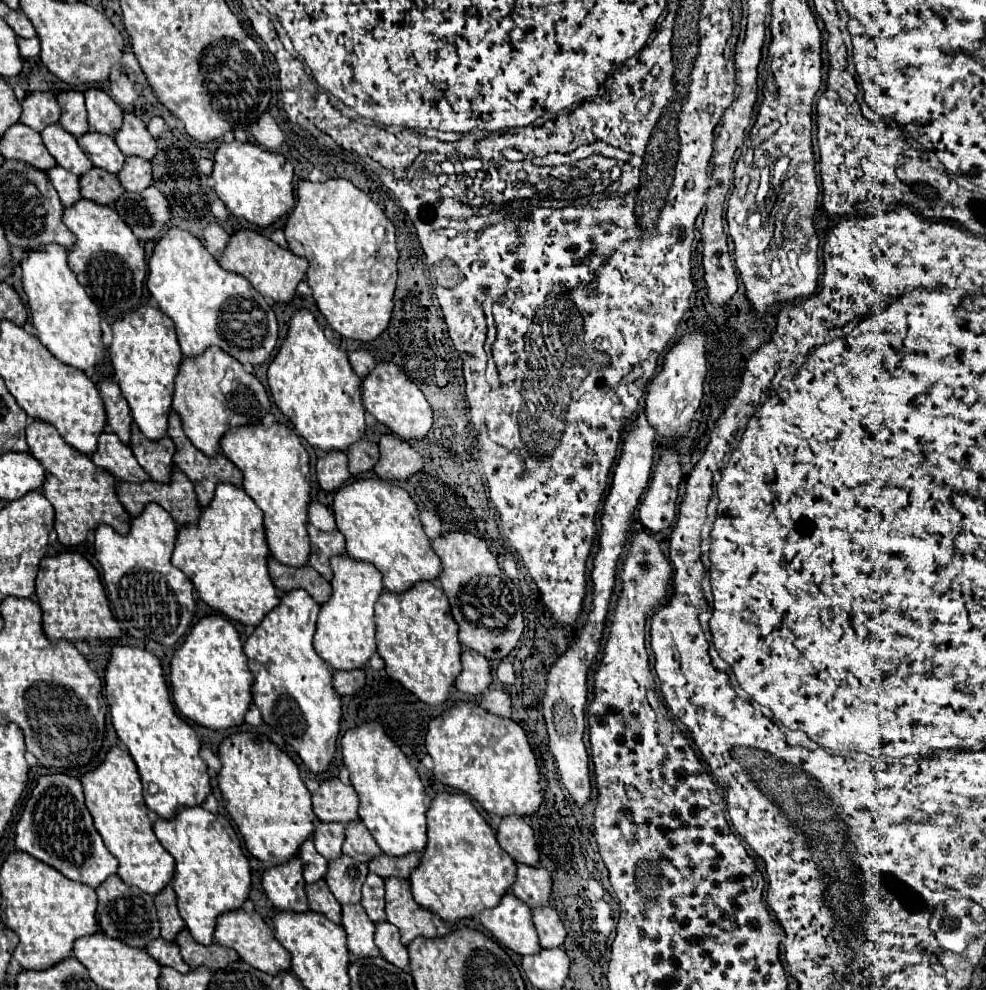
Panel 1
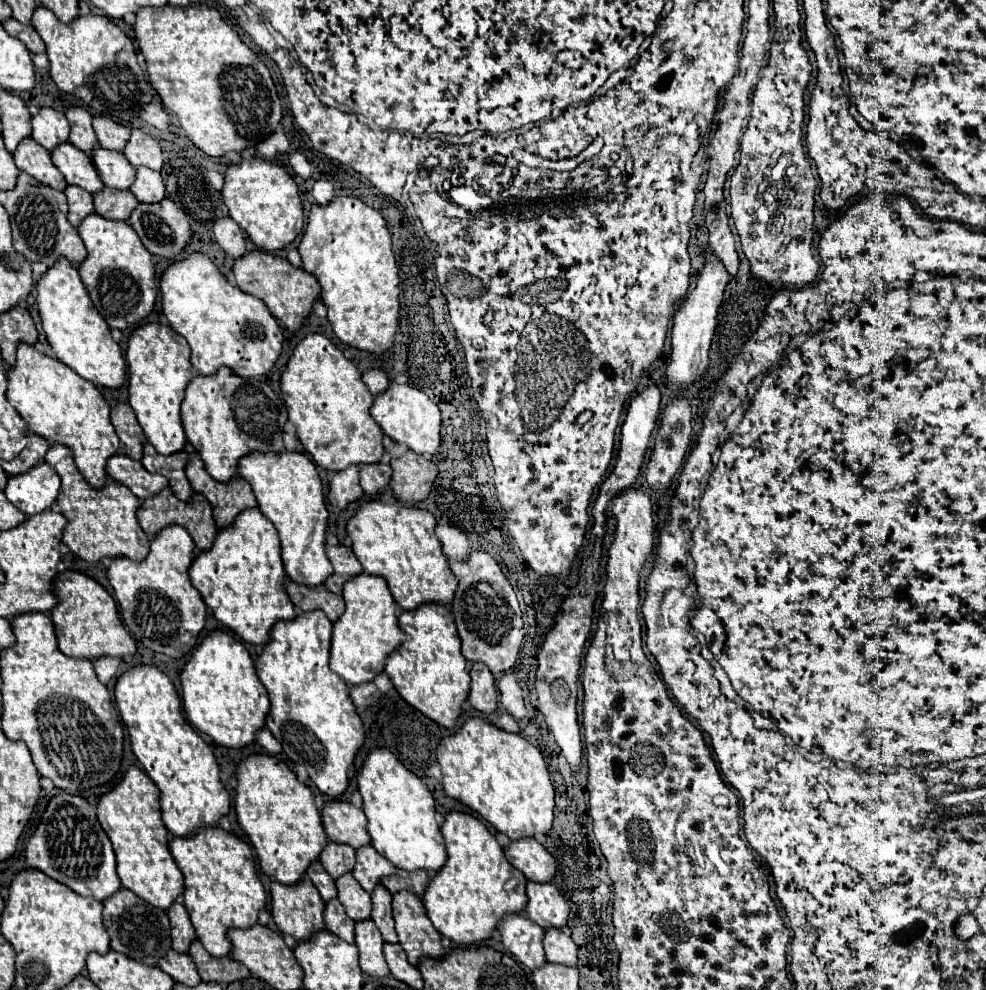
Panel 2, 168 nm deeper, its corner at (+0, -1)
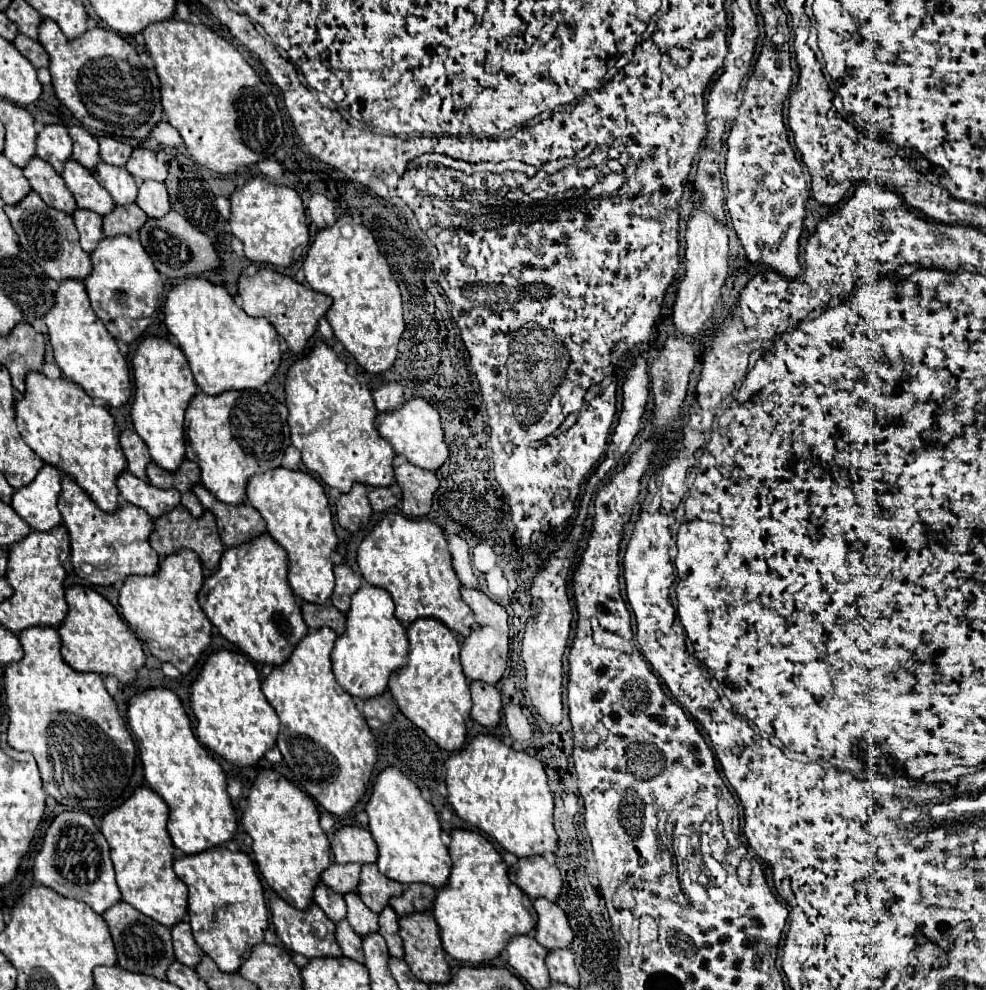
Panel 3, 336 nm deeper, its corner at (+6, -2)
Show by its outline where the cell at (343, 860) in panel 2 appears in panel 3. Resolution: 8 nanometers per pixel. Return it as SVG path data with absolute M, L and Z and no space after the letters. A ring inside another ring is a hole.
M332 861L324 871L322 871L322 881L334 889L336 893L344 895L348 891L356 891L358 887L358 877L360 877L360 865L350 863L350 865L338 865Z

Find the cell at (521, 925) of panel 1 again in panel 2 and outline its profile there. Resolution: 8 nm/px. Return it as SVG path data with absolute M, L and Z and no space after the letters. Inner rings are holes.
M504 916L498 930L504 948L526 968L536 970L546 964L542 948L544 930L538 924L532 924L526 916Z

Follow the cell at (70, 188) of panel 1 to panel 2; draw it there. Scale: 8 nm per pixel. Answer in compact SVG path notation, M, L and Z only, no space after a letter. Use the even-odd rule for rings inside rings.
M68 186L66 188L66 198L68 198L68 206L70 206L70 212L68 212L68 220L72 226L80 226L80 222L94 214L94 204L92 204L92 196L88 192L84 192L82 188L76 188L76 186Z

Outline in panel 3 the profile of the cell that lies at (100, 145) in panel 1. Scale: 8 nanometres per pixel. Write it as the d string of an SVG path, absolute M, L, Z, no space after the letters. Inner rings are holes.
M100 161L96 165L94 177L112 195L116 205L126 205L136 199L136 191L138 191L136 181L130 177L130 173L124 167L118 169L116 165L106 165L104 161Z

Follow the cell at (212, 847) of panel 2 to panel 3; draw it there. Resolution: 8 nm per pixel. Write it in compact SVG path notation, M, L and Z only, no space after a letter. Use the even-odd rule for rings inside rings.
M224 845L222 847L212 847L196 855L182 855L176 857L174 861L174 871L176 875L186 883L188 887L188 923L192 927L194 939L198 947L212 957L212 961L226 973L238 971L242 965L244 957L250 953L250 949L258 943L264 941L264 931L268 927L268 909L264 901L264 891L262 883L256 875L254 863L244 851L230 851Z

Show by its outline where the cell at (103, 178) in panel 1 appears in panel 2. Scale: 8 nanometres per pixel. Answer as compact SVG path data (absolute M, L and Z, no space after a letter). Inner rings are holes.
M104 188L94 196L96 214L106 220L128 220L132 210L138 206L138 200L132 192L116 192L114 188Z

